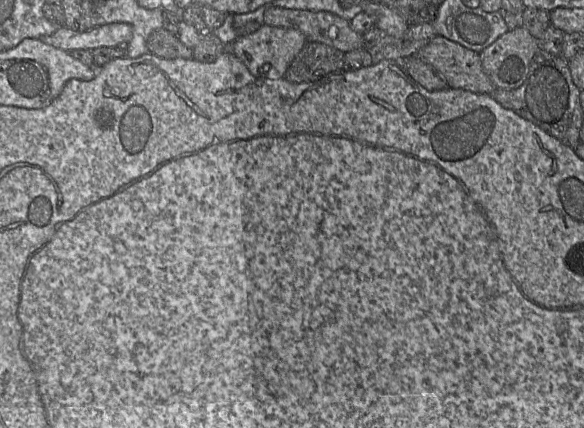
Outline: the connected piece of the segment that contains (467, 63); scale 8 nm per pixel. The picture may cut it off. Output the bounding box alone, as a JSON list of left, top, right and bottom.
[415,35,495,95]

